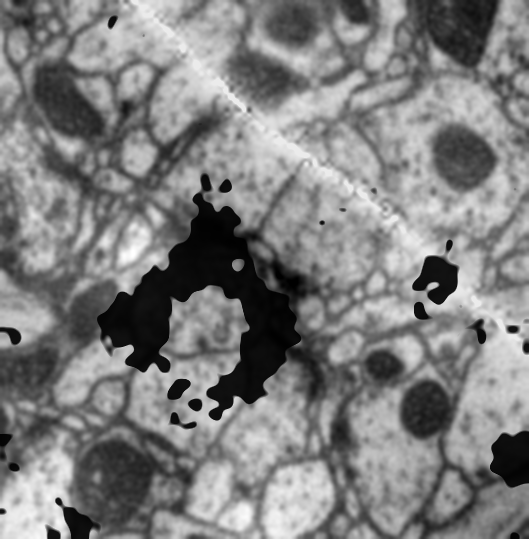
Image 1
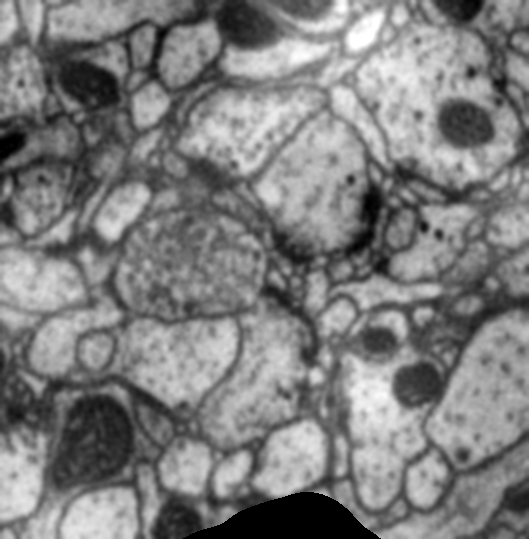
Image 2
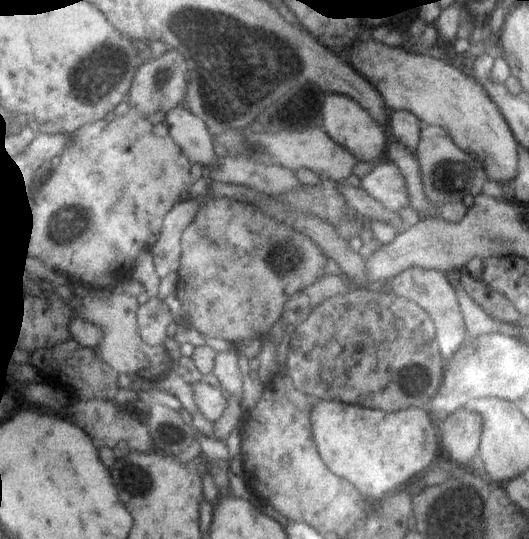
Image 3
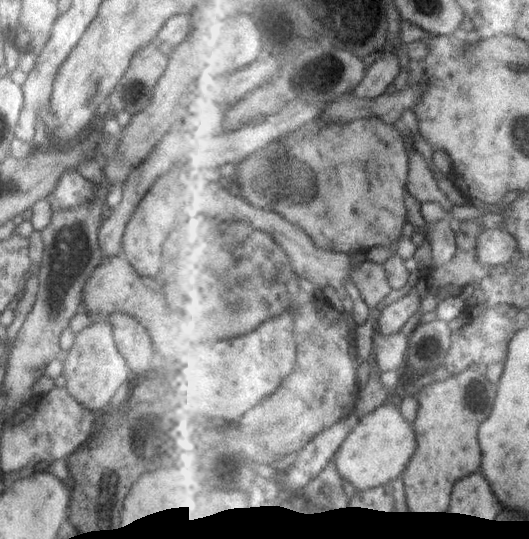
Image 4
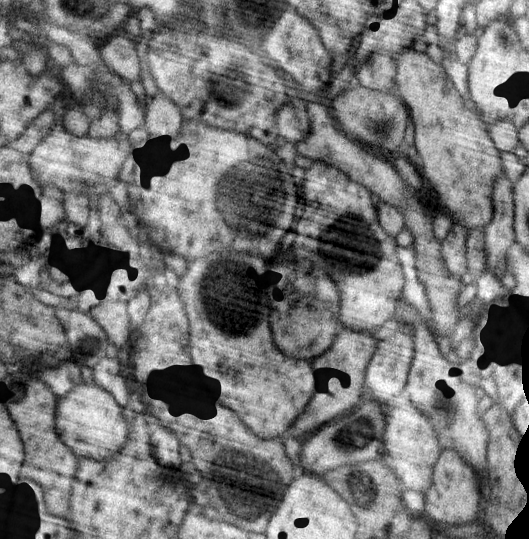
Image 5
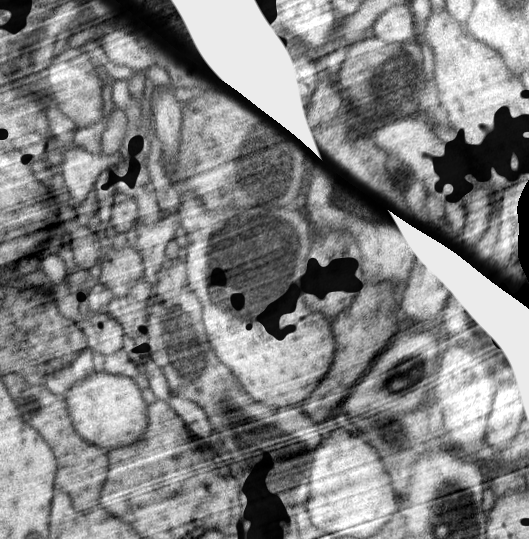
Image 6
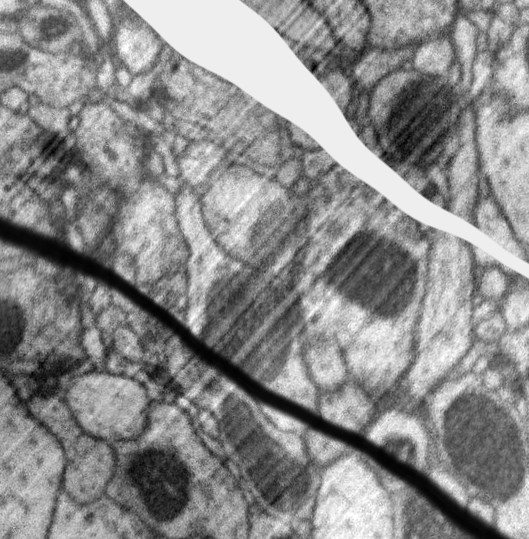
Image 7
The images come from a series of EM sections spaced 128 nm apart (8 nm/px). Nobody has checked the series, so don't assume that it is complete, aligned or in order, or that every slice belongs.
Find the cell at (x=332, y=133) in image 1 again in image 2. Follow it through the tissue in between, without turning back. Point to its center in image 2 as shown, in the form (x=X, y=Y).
(x=341, y=100)

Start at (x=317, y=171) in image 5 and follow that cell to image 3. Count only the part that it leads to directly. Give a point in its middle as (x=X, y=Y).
(x=431, y=289)

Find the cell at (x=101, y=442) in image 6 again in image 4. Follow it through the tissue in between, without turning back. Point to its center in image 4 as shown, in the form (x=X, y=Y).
(x=374, y=452)

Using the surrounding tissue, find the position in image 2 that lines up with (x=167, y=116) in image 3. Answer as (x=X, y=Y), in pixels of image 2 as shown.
(x=382, y=24)

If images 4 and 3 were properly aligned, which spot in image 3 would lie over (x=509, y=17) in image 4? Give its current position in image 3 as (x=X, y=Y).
(x=64, y=108)

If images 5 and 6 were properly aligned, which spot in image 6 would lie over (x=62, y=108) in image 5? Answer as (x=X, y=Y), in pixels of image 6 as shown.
(x=53, y=105)

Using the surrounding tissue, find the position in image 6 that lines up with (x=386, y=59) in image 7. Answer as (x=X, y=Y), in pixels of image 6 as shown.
(x=346, y=29)

